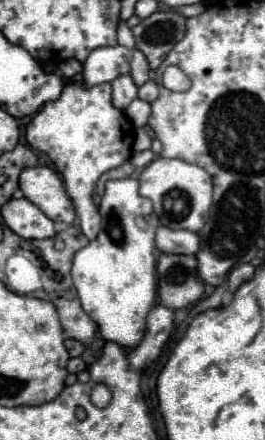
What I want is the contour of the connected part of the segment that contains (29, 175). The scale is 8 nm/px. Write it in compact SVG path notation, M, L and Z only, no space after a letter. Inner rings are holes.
M49 166L25 168L19 176L19 188L45 216L65 224L75 222L75 208L61 176Z

